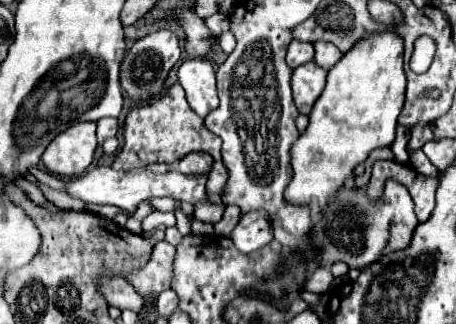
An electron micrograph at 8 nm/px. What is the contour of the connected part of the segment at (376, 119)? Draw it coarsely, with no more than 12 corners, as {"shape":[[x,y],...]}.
{"shape":[[367,36],[327,74],[283,198],[325,210],[393,144],[403,40]]}

